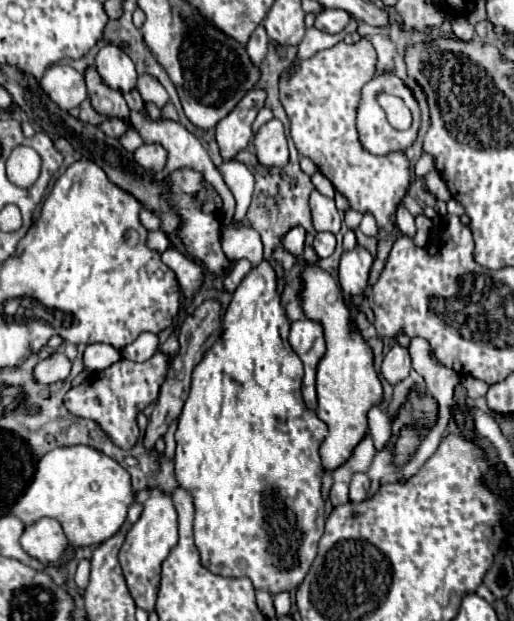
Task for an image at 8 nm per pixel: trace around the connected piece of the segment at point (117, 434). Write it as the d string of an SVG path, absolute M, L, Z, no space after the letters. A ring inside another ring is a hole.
M156 352L150 360L142 364L122 358L110 368L102 370L102 374L94 372L80 386L70 388L68 394L64 396L64 406L74 416L90 418L98 422L116 446L130 448L140 436L136 426L136 414L142 412L150 402L158 398L158 390L160 390L160 384L164 382L166 370L168 370L168 358L162 352Z

